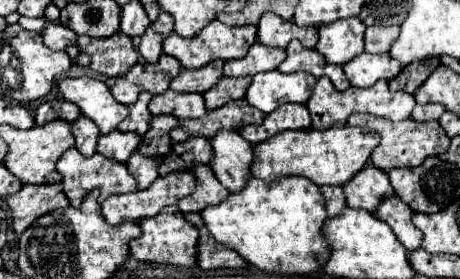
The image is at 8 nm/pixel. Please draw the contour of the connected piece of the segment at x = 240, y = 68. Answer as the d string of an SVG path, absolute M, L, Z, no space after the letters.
M262 43L252 45L250 53L240 61L228 61L224 65L226 77L244 77L244 75L258 75L264 71L274 71L286 59L284 49L266 49Z

